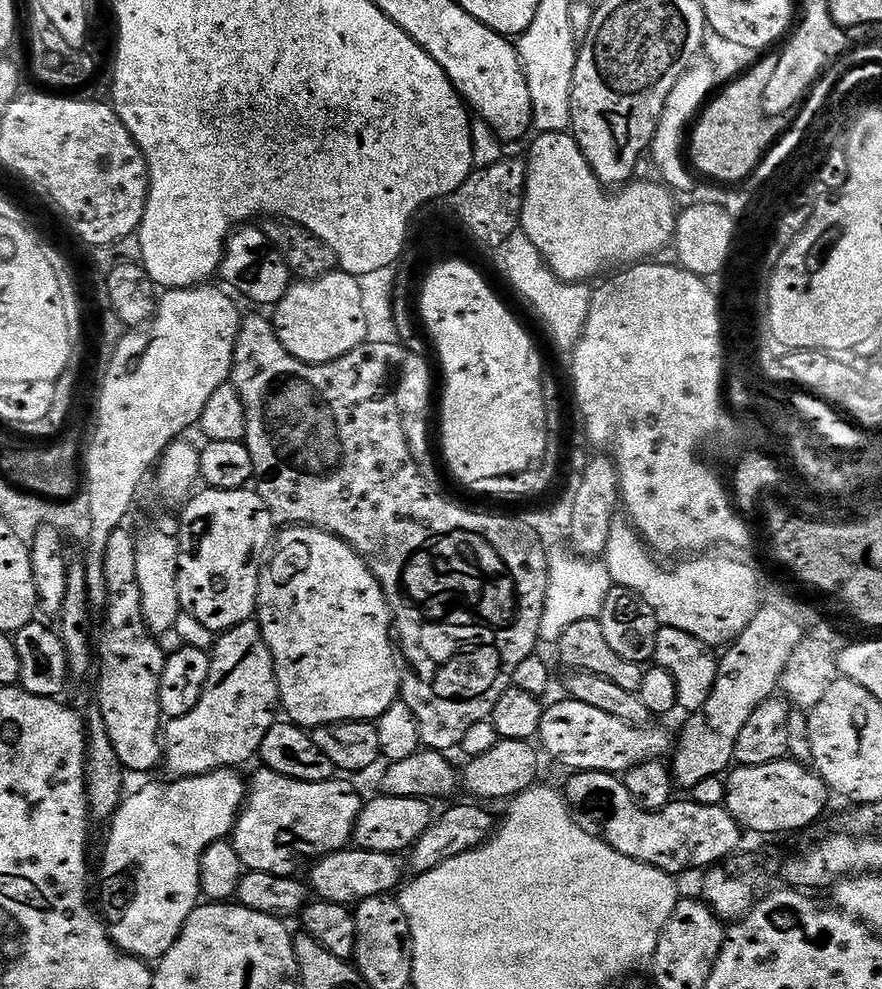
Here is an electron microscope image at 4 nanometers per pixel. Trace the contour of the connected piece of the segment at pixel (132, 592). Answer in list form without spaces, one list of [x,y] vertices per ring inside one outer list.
[[[121,526],[110,534],[107,550],[103,554],[105,576],[102,579],[108,590],[108,613],[104,616],[104,633],[94,646],[96,659],[96,690],[94,702],[100,710],[104,722],[107,743],[116,740],[111,748],[119,763],[132,772],[148,772],[156,763],[162,760],[162,713],[160,710],[160,675],[164,669],[166,652],[160,649],[155,635],[148,629],[143,618],[140,605],[139,586],[136,584],[136,539],[127,532],[127,527]]]

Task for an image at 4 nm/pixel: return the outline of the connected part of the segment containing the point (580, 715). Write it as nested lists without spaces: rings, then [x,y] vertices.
[[[573,698],[545,709],[537,735],[545,752],[571,771],[619,775],[649,761],[646,738],[640,734],[639,725]]]

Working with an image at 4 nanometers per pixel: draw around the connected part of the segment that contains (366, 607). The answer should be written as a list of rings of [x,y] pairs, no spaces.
[[[315,526],[307,531],[300,530],[296,540],[304,547],[304,562],[299,565],[297,573],[284,581],[269,580],[268,575],[260,575],[260,594],[258,601],[258,623],[260,632],[264,635],[266,646],[272,655],[276,667],[276,689],[280,692],[280,702],[283,711],[288,711],[287,719],[291,723],[305,729],[322,728],[326,724],[343,724],[345,722],[375,722],[380,719],[390,706],[397,703],[402,692],[402,668],[396,665],[396,652],[392,649],[392,620],[394,624],[393,609],[388,606],[388,597],[384,595],[384,588],[376,580],[368,563],[339,536],[323,531]]]

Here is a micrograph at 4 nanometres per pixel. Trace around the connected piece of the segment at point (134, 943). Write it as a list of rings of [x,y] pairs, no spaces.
[[[221,770],[204,776],[176,778],[173,784],[148,784],[117,810],[104,848],[104,869],[100,872],[104,885],[100,888],[100,900],[116,911],[110,935],[120,951],[139,956],[145,962],[156,962],[180,937],[186,918],[190,918],[202,900],[200,863],[204,851],[231,833],[245,803],[246,784],[236,775],[235,771]]]

